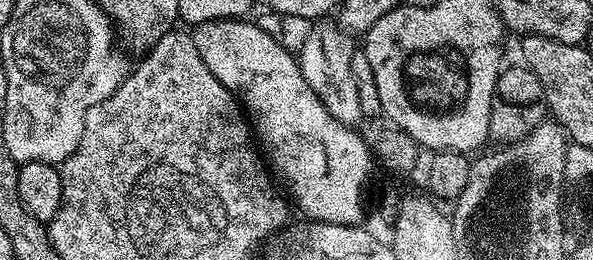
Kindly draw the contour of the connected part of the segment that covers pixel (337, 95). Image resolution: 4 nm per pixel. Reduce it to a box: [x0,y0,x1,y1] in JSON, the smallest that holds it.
[298,18,364,126]

